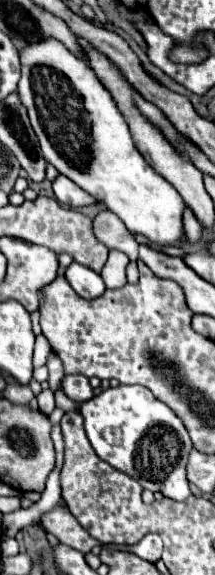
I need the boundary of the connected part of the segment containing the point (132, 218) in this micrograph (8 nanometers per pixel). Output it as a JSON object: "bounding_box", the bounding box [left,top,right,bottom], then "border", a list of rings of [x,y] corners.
{"bounding_box":[18,39,184,247],"border":[[[48,39],[40,43],[32,43],[20,51],[22,63],[22,77],[18,83],[18,95],[28,109],[28,117],[36,133],[39,148],[44,159],[56,167],[58,173],[72,179],[80,189],[90,193],[98,203],[104,203],[112,213],[116,213],[126,229],[134,235],[144,235],[152,243],[160,247],[176,245],[184,237],[184,201],[176,193],[176,189],[162,179],[150,165],[146,165],[144,157],[138,153],[126,119],[122,117],[120,109],[114,105],[108,89],[98,81],[94,71],[74,57],[60,41]]]}

